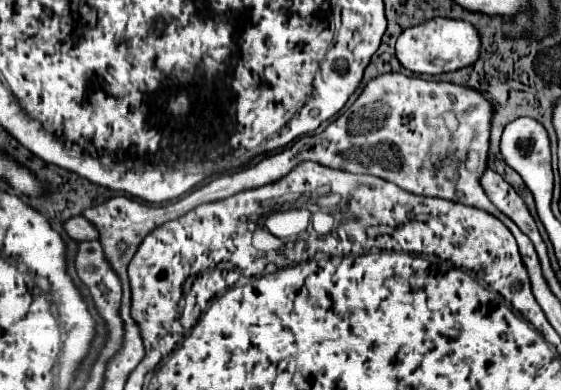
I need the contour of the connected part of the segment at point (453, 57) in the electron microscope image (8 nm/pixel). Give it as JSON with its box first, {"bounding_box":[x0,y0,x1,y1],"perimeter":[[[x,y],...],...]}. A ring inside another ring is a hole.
{"bounding_box":[396,17,480,75],"perimeter":[[[432,17],[420,25],[406,29],[396,43],[398,61],[406,69],[422,75],[440,75],[468,67],[478,59],[478,55],[480,55],[480,35],[474,25],[462,19]]]}

